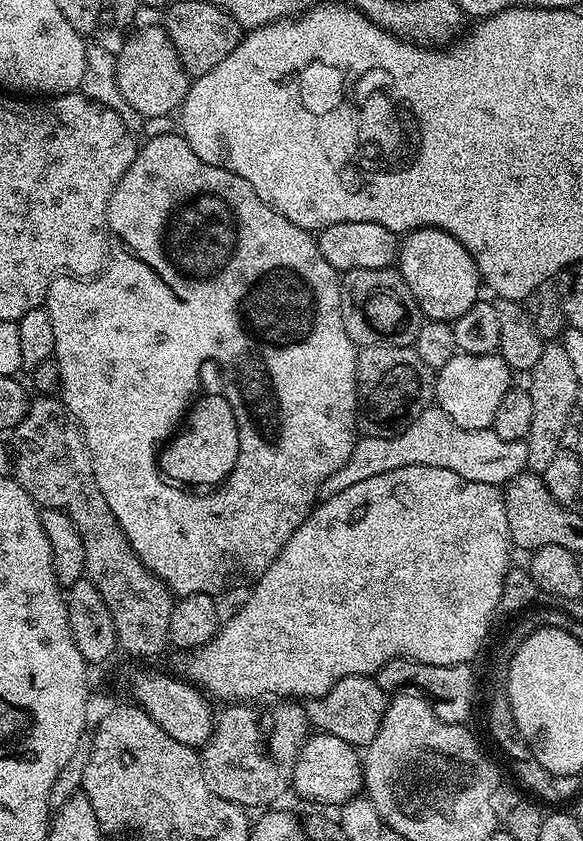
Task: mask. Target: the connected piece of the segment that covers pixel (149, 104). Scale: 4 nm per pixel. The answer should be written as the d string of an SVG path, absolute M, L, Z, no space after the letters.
M159 24L140 28L115 53L118 90L138 114L145 118L171 117L183 105L190 87L190 77L180 65L174 42Z

